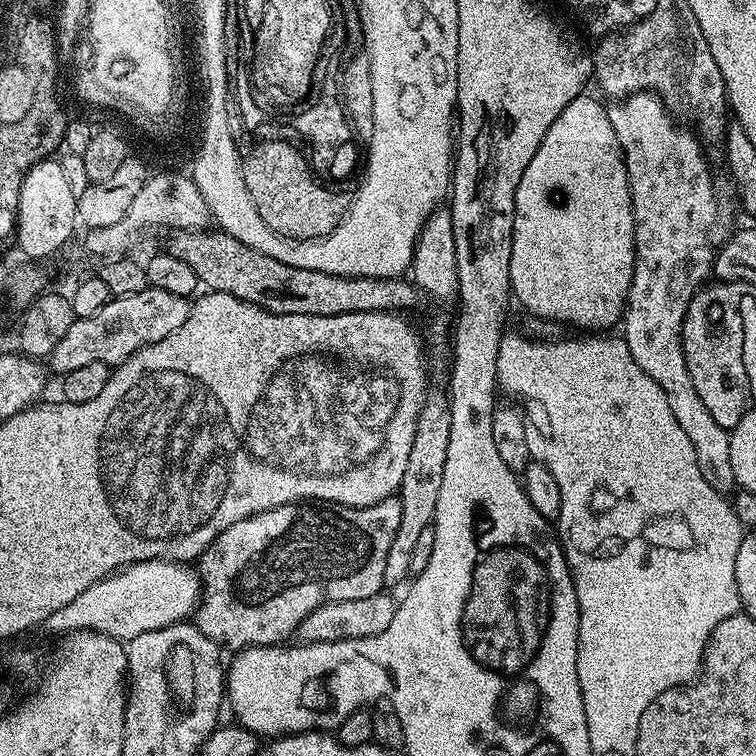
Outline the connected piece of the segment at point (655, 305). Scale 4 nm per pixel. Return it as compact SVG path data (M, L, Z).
M638 92L624 99L617 99L609 103L607 109L610 126L614 126L620 149L624 151L626 174L634 206L636 257L634 278L630 282L628 300L624 304L622 339L626 346L630 346L634 362L638 362L638 366L642 366L642 370L646 370L646 374L650 374L650 378L654 378L654 382L662 386L662 394L666 394L670 411L678 421L678 426L682 426L686 438L690 438L690 446L694 446L694 454L706 482L710 482L714 490L728 494L736 488L734 468L730 466L730 432L729 429L718 426L718 422L714 422L710 410L706 410L702 398L698 398L698 390L694 390L690 370L686 370L686 354L682 350L682 326L686 310L694 294L700 291L705 281L713 275L718 251L717 245L712 245L712 231L715 230L716 219L720 216L720 204L716 201L712 168L704 157L706 148L691 127L683 128L672 121L673 113L655 92Z

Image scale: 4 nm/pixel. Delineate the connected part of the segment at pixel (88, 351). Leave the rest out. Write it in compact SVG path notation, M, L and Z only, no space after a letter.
M151 286L138 294L112 298L92 317L76 319L70 330L66 330L62 342L58 342L58 346L54 346L52 351L51 371L63 374L70 370L78 370L90 362L118 365L130 359L147 344L162 342L166 334L174 334L174 330L178 330L178 326L182 326L182 322L188 320L191 309L189 297L169 294L166 290L158 290Z

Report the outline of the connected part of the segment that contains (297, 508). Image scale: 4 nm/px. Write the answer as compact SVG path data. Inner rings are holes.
M399 495L387 496L374 506L346 506L327 502L283 504L236 522L201 554L198 575L202 595L196 605L196 629L221 649L239 650L280 644L295 633L300 623L318 606L330 602L350 602L350 598L370 598L385 587L386 553L398 531L402 517Z

